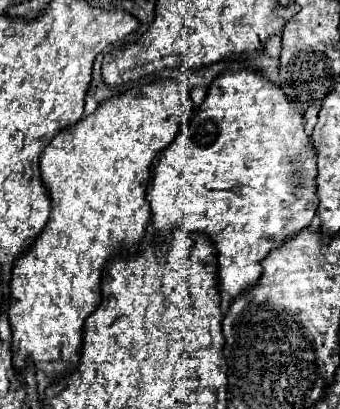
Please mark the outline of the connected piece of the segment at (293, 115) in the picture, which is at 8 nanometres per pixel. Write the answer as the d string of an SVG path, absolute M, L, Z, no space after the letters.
M232 63L208 87L208 95L196 117L176 135L154 163L147 200L154 217L154 235L164 241L176 227L202 231L212 237L218 251L220 291L230 299L254 285L262 273L260 261L286 237L308 227L318 209L316 155L312 137L306 133L304 113L270 79L252 67Z

